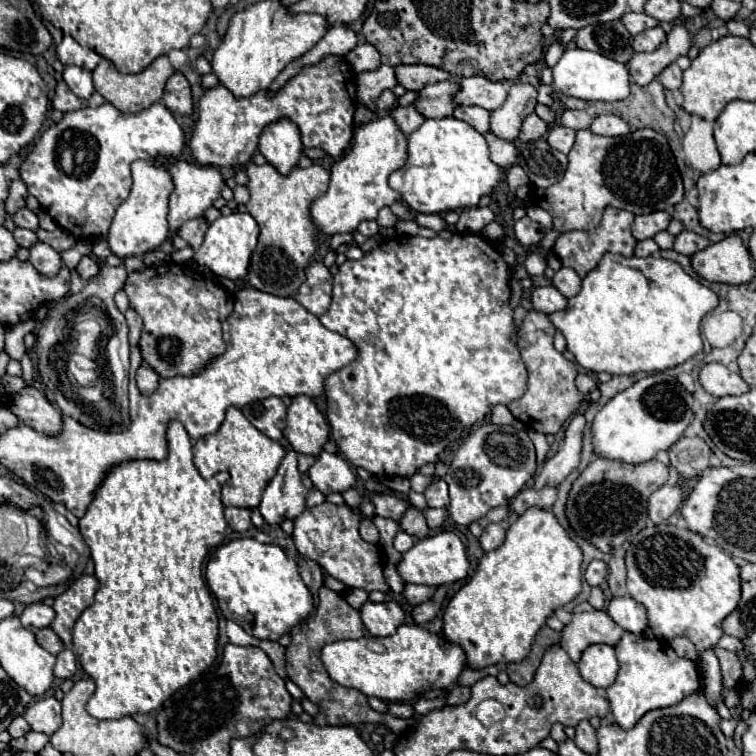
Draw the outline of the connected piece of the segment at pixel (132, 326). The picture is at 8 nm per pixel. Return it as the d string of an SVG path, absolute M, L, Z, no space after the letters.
M126 310L126 322L128 322L128 330L130 330L130 346L138 346L140 340L140 332L142 332L142 318L134 312L134 310Z

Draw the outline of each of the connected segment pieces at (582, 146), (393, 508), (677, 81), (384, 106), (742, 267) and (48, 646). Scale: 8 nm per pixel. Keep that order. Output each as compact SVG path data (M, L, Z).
M642 128L620 138L604 138L590 130L578 130L576 142L568 152L568 168L564 178L536 192L536 204L552 218L558 232L594 230L606 206L628 210L632 214L650 214L654 210L670 212L684 198L682 178L674 164L674 154L666 136Z
M374 494L372 496L372 504L376 508L376 516L384 516L384 518L392 518L392 520L400 520L402 514L406 512L408 504L404 500L398 500L390 494Z
M670 64L668 68L662 70L662 74L658 76L660 84L666 88L666 90L674 90L674 88L680 88L682 86L682 70L678 68L678 64Z
M384 90L384 92L380 94L380 98L376 100L378 110L390 110L394 104L396 104L396 96L392 94L392 90Z
M730 234L724 240L696 252L692 256L692 266L710 282L744 284L754 278L750 250L738 234Z
M50 628L40 630L40 632L36 634L36 642L40 642L40 646L42 646L44 650L48 650L50 654L54 654L54 656L56 656L60 650L64 650L62 640L60 640Z

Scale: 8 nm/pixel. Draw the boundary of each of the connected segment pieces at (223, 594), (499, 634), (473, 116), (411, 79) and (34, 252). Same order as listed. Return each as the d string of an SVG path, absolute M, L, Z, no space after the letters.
M238 538L218 546L206 564L206 582L222 614L258 640L278 640L314 608L312 594L302 582L296 562L276 544L260 544L254 538Z
M530 506L506 530L506 540L500 548L486 552L476 574L454 594L444 610L444 636L450 642L464 646L468 666L486 668L494 664L520 662L530 652L536 632L546 624L546 618L556 608L574 600L582 590L582 550L558 522L554 512Z
M460 106L454 110L454 118L468 122L480 134L486 134L490 130L490 112L480 106Z
M412 64L412 66L396 66L396 78L406 90L422 90L428 84L436 84L440 80L448 80L450 74L436 66Z
M36 242L32 248L30 248L30 264L46 278L52 278L60 272L62 268L62 258L60 254L50 248L48 244L44 242Z

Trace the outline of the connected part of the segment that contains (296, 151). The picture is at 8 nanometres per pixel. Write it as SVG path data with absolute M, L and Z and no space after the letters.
M286 118L268 124L260 136L258 150L268 160L268 164L286 176L292 168L296 168L302 156L298 126Z

